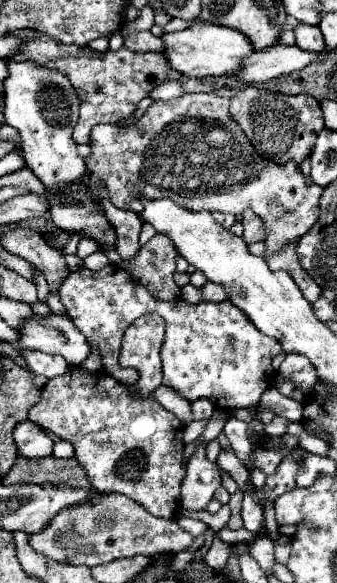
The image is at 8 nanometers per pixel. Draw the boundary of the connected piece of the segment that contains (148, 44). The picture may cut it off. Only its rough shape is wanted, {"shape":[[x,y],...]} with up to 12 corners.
{"shape":[[150,31],[124,39],[130,51],[164,51],[164,41]]}

